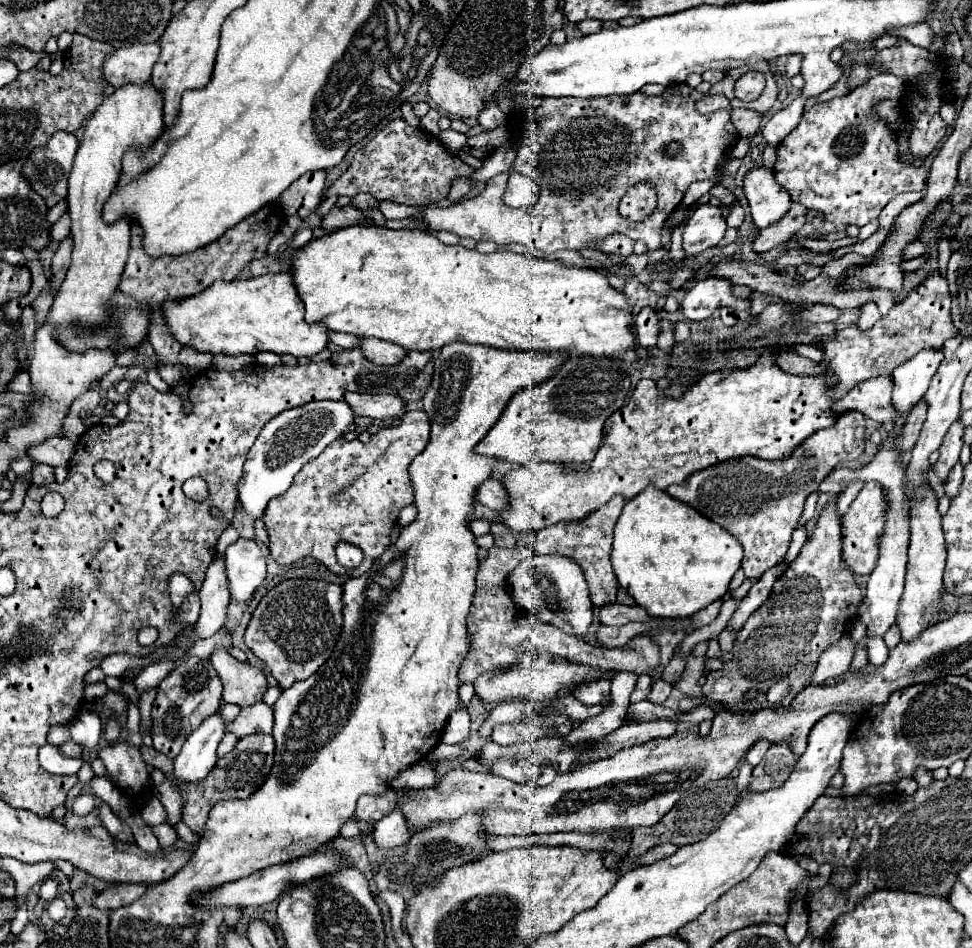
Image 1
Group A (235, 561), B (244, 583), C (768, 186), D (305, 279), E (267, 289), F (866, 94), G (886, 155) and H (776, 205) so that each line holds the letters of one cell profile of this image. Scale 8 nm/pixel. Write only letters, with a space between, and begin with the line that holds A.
A B
C H
D
E
F G

